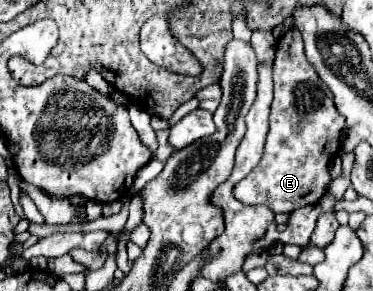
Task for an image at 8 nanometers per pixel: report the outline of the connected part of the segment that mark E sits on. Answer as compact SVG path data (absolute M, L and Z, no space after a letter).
M290 28L276 42L274 102L264 156L260 164L236 184L234 196L244 204L264 204L284 214L320 202L332 180L328 164L340 152L342 130L344 116L338 114L332 92L306 60L300 32Z

